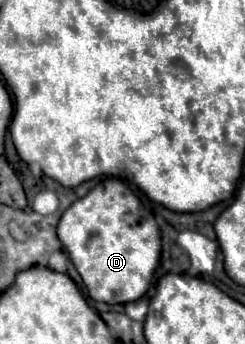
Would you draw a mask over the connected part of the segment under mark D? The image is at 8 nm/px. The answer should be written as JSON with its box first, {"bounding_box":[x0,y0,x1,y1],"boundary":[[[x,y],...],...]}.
{"bounding_box":[58,178,160,304],"boundary":[[[108,178],[100,182],[96,188],[92,188],[84,198],[76,200],[60,218],[58,238],[66,248],[70,260],[74,262],[78,274],[82,276],[88,288],[88,296],[96,302],[126,304],[142,298],[148,292],[154,270],[160,262],[160,230],[156,222],[150,224],[150,218],[146,218],[146,212],[140,208],[140,200],[122,180]]]}

